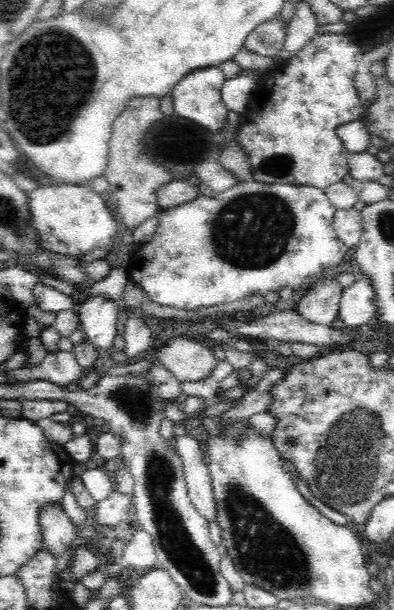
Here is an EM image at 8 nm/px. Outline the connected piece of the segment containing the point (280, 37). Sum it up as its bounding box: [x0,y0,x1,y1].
[245,16,288,56]

